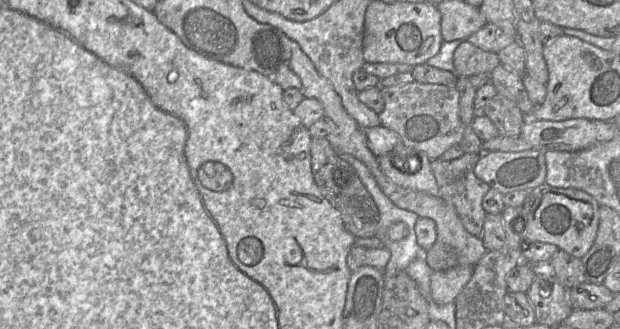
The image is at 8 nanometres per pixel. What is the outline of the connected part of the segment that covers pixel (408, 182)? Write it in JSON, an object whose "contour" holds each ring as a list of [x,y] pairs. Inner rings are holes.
{"contour":[[[385,154],[378,157],[378,162],[380,164],[381,169],[385,173],[385,175],[391,179],[395,184],[402,186],[404,188],[425,192],[430,195],[439,196],[439,188],[437,186],[437,182],[435,176],[431,170],[431,161],[426,155],[420,154],[423,159],[423,168],[421,168],[421,162],[417,159],[410,158],[409,160],[415,160],[418,164],[417,167],[419,169],[414,168],[414,165],[410,165],[408,163],[398,165],[398,161],[395,160],[396,158],[391,158],[391,155]]]}

